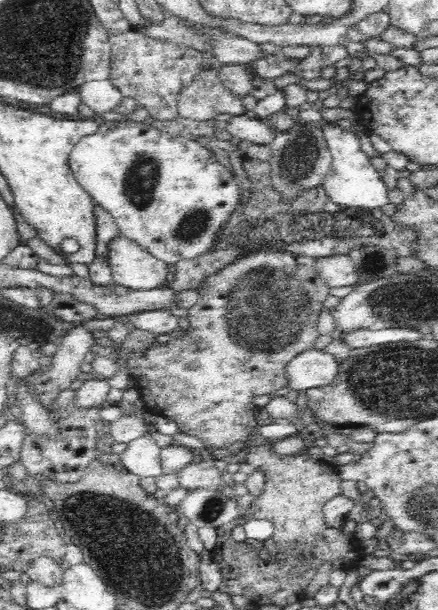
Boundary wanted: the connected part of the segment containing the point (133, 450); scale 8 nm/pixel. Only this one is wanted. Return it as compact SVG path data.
M146 434L129 442L119 459L128 472L140 478L158 477L163 474L160 452L160 446Z

